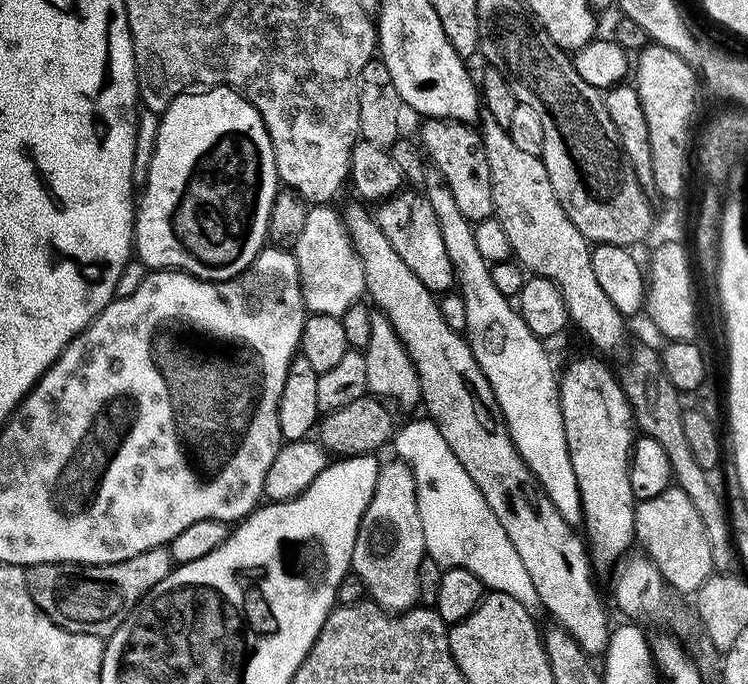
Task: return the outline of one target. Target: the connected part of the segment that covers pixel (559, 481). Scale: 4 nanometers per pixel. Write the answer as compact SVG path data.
M428 170L424 176L423 195L428 197L430 206L434 206L434 214L438 218L438 226L442 230L442 242L446 242L446 254L450 254L452 271L455 283L458 285L458 295L464 300L466 306L466 326L464 332L472 357L478 362L482 374L486 374L486 382L490 390L494 390L494 398L500 407L500 413L504 415L504 425L508 427L510 438L526 466L532 471L532 477L550 498L550 502L562 514L562 518L570 525L581 523L580 491L578 482L574 478L574 466L570 466L570 454L566 446L566 430L562 422L562 410L560 409L560 382L558 368L552 365L548 352L544 349L545 341L535 336L526 326L526 322L520 316L519 311L510 301L504 297L502 289L496 285L492 277L490 264L482 256L482 250L478 250L478 242L474 231L473 221L458 210L454 203L454 194L450 194L450 188L442 178L442 174L435 170Z

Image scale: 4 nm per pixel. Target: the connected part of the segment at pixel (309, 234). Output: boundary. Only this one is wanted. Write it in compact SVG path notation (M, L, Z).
M332 206L309 207L306 227L302 234L298 234L294 255L298 262L304 307L309 313L341 317L365 295L364 263L358 258L352 239L348 237L343 215L335 212Z

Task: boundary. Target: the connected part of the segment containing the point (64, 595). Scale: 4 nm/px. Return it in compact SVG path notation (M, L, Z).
M161 546L113 564L33 564L24 577L30 598L58 626L78 634L107 638L122 626L139 600L172 573L173 567L171 551Z

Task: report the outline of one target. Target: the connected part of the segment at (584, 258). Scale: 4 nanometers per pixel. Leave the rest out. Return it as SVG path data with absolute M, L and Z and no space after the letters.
M487 114L481 115L478 121L478 131L482 138L482 146L486 150L486 162L490 166L490 186L494 190L494 218L506 230L506 238L512 247L511 255L520 259L520 264L534 276L541 276L554 286L562 294L566 302L568 319L573 325L577 324L581 332L593 344L595 351L600 354L612 352L624 340L624 324L626 317L616 309L614 302L606 298L602 286L598 286L598 278L594 278L594 266L592 265L592 248L590 241L581 234L578 226L570 222L566 210L558 202L554 194L554 186L550 186L550 174L546 174L546 166L541 157L534 154L526 154L510 138L507 128L498 126L494 118Z

